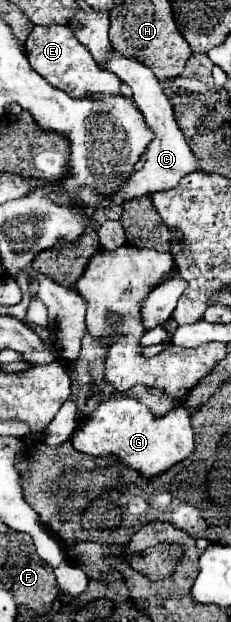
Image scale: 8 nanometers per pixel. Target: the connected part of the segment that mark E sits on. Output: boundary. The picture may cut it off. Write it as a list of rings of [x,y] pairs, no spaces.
[[[50,25],[50,27],[34,27],[26,39],[26,55],[36,73],[40,73],[52,87],[68,93],[70,97],[84,97],[86,93],[110,93],[120,95],[118,77],[110,71],[100,71],[92,55],[84,45],[76,41],[68,25]]]

